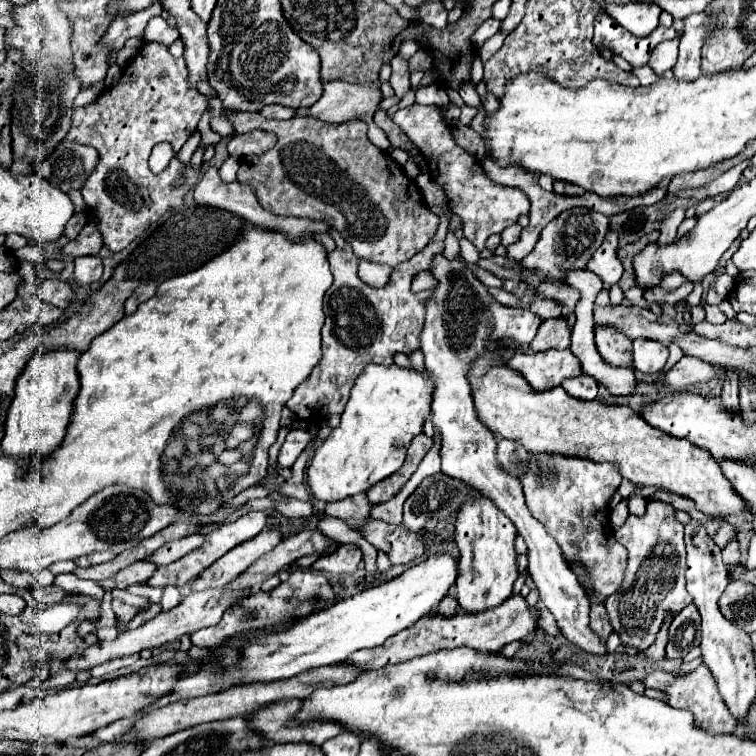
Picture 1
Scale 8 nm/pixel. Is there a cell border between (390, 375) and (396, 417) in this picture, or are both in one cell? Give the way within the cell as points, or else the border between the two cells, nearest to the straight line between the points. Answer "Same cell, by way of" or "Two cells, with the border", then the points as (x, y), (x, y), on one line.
Same cell, by way of (385, 396)

